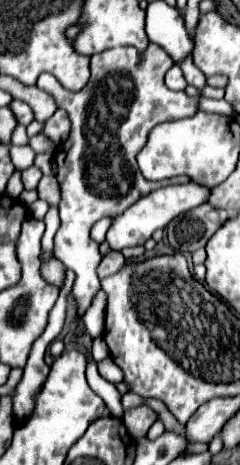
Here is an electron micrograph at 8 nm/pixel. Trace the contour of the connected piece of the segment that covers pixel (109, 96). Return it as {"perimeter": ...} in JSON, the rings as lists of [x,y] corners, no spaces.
{"perimeter":[[[150,43],[146,53],[140,57],[138,51],[134,47],[116,47],[116,49],[108,49],[102,51],[98,55],[94,55],[94,69],[92,69],[92,77],[88,81],[88,85],[82,91],[68,91],[64,89],[50,73],[42,73],[38,79],[38,87],[48,91],[56,105],[66,109],[70,121],[72,121],[72,129],[70,135],[64,143],[60,143],[54,163],[58,167],[56,179],[60,185],[60,229],[56,233],[54,239],[54,255],[76,273],[74,285],[72,285],[72,299],[76,301],[76,309],[78,309],[78,323],[76,323],[76,335],[84,335],[86,327],[82,323],[82,317],[86,313],[86,309],[92,305],[94,295],[100,291],[100,279],[96,275],[96,267],[100,263],[100,251],[98,251],[98,243],[90,239],[90,227],[102,219],[102,217],[116,217],[120,215],[126,207],[130,207],[138,197],[144,197],[160,187],[166,185],[176,185],[176,183],[188,183],[188,177],[172,177],[172,179],[164,179],[164,181],[146,181],[136,165],[136,153],[144,147],[146,143],[146,135],[152,131],[154,125],[164,123],[164,121],[174,121],[174,119],[184,119],[184,117],[192,117],[198,111],[198,101],[200,97],[188,97],[184,91],[172,91],[164,85],[164,75],[166,71],[174,65],[172,57],[156,43]]]}

